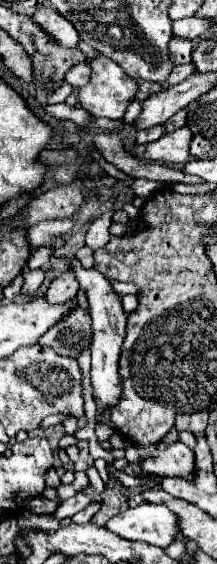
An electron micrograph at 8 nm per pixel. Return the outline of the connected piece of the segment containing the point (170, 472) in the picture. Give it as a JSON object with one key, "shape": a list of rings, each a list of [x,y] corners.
{"shape":[[[177,442],[171,444],[165,450],[153,450],[147,452],[141,460],[141,470],[147,476],[191,476],[191,470],[195,470],[195,456],[191,448]]]}

